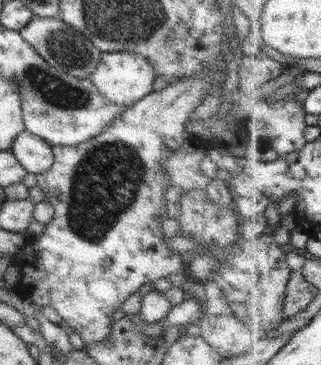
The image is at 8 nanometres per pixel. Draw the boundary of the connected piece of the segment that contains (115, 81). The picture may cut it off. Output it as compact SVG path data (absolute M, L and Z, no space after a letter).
M134 51L102 52L100 62L90 74L90 81L94 87L114 105L132 105L152 92L156 73L150 63L139 53Z

